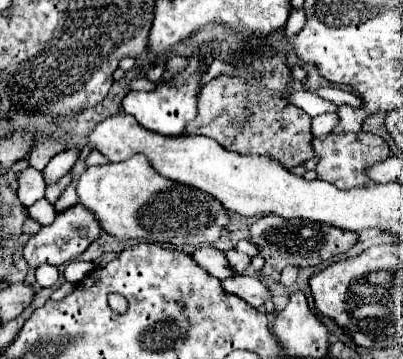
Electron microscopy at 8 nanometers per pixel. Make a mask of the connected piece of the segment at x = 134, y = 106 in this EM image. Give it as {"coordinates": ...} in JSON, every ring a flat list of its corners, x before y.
{"coordinates":[[191,56,189,66,183,74,171,80,171,84,161,84,153,92,129,92,123,98,123,110,125,114,135,116,135,120,157,134,163,136,181,136,185,132,185,126,195,118,197,114,197,94,199,94,199,76,201,76,201,56]]}

